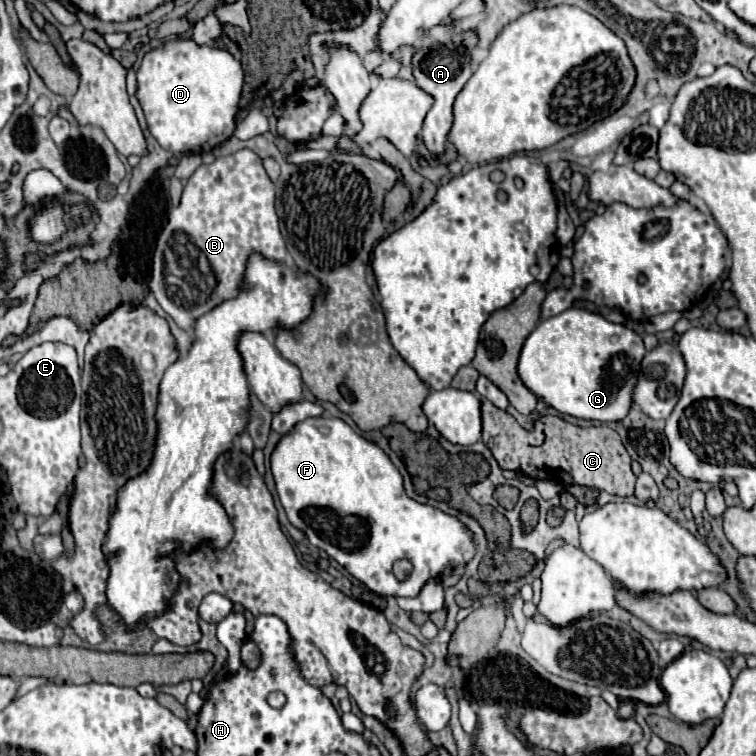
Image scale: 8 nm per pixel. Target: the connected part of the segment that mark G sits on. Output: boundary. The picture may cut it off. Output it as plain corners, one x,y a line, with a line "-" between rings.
568,308
562,314
540,320
536,328
528,334
518,358
518,378
532,394
536,394
540,400
544,400
560,414
570,414
582,420
620,422
628,416
634,404
632,392
638,382
640,362
644,354
646,348
642,338
630,328
622,324
612,324
604,320
600,314
588,312
584,308

